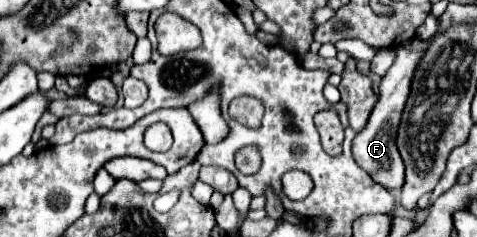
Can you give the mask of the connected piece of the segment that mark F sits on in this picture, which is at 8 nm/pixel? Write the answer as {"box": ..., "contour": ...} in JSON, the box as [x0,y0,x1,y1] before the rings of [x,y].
{"box":[351,37,431,189],"contour":[[[415,37],[409,43],[403,43],[401,47],[397,47],[397,57],[393,65],[389,67],[389,71],[385,73],[385,77],[381,79],[379,101],[375,103],[367,125],[353,139],[351,151],[353,151],[353,159],[357,161],[357,165],[363,167],[377,183],[381,183],[387,189],[399,189],[405,183],[405,163],[397,149],[397,127],[401,125],[401,113],[411,93],[411,81],[415,77],[415,69],[419,67],[429,45],[431,45],[431,39],[421,41],[419,37]]]}

